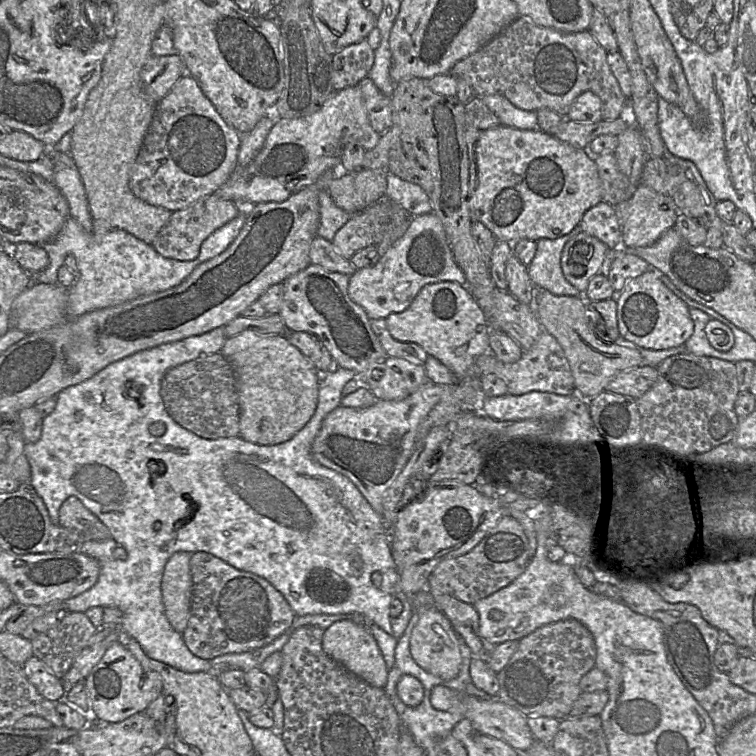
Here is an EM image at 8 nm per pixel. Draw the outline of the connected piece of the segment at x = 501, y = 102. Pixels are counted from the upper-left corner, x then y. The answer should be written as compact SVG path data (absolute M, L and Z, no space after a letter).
M501 95L479 96L485 105L498 117L500 124L521 130L536 130L538 120L536 112L517 108Z

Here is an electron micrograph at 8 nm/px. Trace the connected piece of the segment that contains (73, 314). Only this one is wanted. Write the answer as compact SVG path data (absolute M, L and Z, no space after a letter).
M237 217L215 230L201 244L197 258L179 261L158 254L151 244L134 237L121 229L112 229L103 234L88 233L73 218L68 218L59 233L42 244L49 257L48 266L41 271L40 282L58 284L58 269L64 265L67 255L73 255L79 276L68 289L66 315L74 319L88 312L119 305L140 296L168 290L179 285L200 264L218 256L236 239L246 217Z

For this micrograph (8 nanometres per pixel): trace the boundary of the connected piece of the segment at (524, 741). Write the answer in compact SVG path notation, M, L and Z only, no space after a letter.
M439 685L434 687L431 692L431 704L437 710L461 714L470 720L477 734L502 740L519 753L527 751L535 742L535 738L527 724L527 717L499 699L485 701L469 696L465 691L457 691Z

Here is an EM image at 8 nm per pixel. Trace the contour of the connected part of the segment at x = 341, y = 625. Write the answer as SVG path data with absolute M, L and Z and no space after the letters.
M348 620L336 621L324 630L322 648L329 657L371 686L385 687L389 669L375 638L367 627Z

